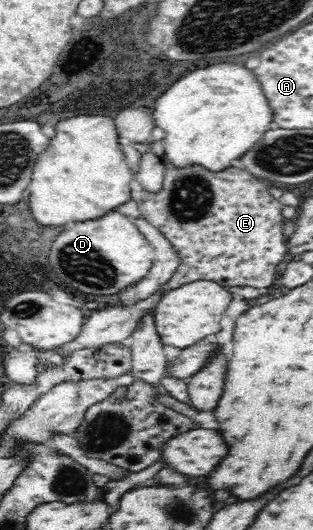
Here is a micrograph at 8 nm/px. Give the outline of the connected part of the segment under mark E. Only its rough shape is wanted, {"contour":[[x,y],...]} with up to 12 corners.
{"contour":[[165,162],[130,198],[178,256],[158,288],[268,294],[287,235],[270,185]]}

